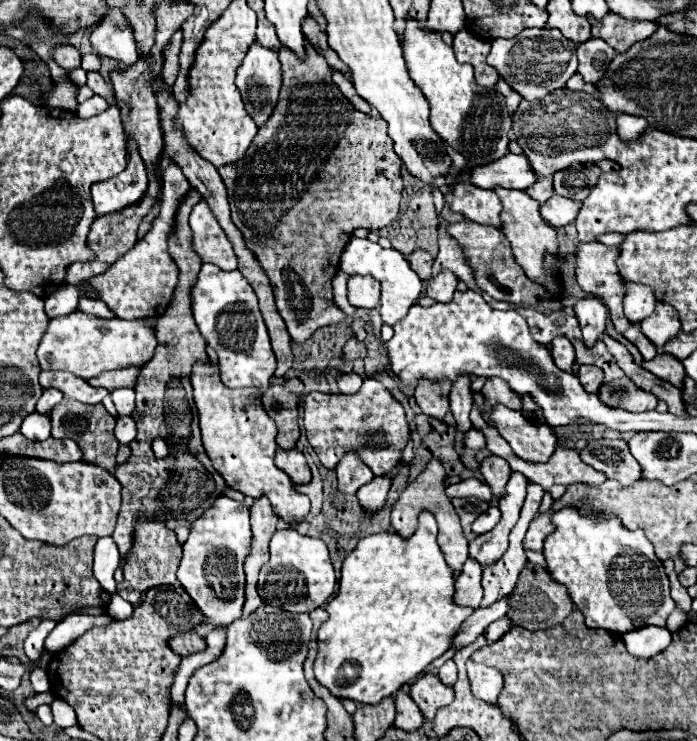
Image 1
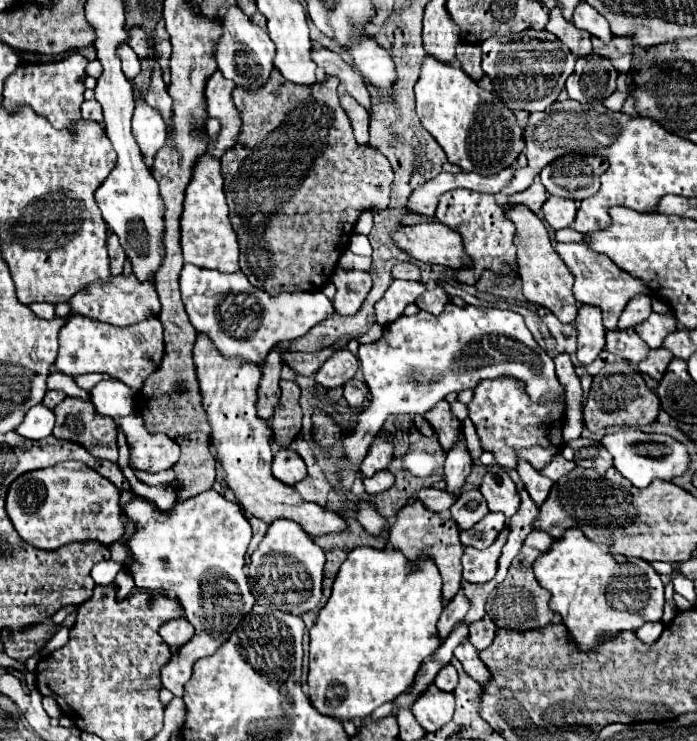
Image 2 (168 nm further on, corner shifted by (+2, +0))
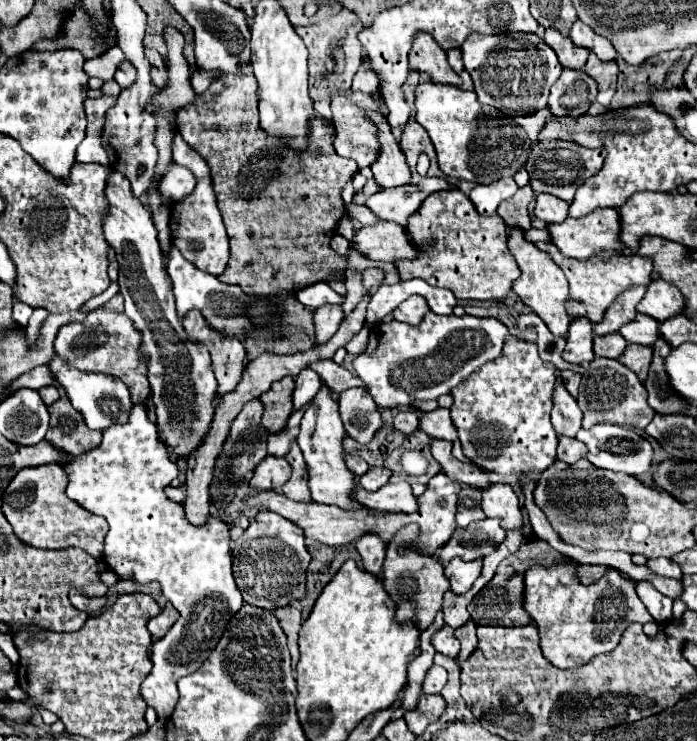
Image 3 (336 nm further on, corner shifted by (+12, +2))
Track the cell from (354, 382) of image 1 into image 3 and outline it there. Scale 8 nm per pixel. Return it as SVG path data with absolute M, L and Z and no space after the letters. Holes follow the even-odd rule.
M360 387L342 391L338 403L346 435L358 441L360 445L368 445L374 435L382 429L378 405L372 401L368 391Z

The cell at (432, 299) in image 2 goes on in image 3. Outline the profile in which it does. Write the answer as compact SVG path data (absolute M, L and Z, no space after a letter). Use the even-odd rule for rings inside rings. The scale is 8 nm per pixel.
M412 295L412 299L406 299L400 307L396 307L392 317L394 317L394 321L414 327L422 321L422 317L426 313L428 313L428 303L424 303L424 299L420 299L418 295Z

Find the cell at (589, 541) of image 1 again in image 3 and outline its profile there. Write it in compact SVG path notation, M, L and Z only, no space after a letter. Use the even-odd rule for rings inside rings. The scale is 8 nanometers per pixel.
M556 563L548 569L544 569L542 565L534 565L524 575L524 609L528 611L528 615L538 627L542 655L558 669L580 667L586 665L596 655L610 653L620 643L620 637L630 623L642 623L642 625L656 623L654 617L644 607L644 603L638 599L636 583L624 581L618 571L606 573L598 583L588 587L580 585L574 575L576 575L574 563Z

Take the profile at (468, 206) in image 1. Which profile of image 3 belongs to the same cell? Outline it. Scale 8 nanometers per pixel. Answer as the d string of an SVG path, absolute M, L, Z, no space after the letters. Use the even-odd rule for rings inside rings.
M458 189L436 191L426 197L404 229L422 253L416 259L398 259L394 263L400 281L420 277L430 285L450 289L456 299L488 301L506 297L512 283L520 277L520 269L506 247L506 223L498 215L480 215Z

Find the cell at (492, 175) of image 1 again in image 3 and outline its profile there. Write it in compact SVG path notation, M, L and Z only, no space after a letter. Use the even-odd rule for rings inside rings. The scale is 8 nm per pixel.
M424 177L420 185L394 187L392 191L378 191L366 199L366 207L382 221L394 221L398 225L408 223L408 217L420 207L420 203L434 191L450 189L444 179Z

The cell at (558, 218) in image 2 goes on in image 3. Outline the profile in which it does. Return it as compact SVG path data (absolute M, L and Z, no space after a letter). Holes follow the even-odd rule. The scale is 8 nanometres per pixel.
M538 193L534 215L538 219L542 219L544 223L560 223L562 219L568 217L568 203L562 201L560 197L554 197L548 193Z

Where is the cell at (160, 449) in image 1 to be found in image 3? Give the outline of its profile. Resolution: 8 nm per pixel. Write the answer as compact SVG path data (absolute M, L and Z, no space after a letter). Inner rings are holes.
M134 405L132 415L124 427L110 427L108 431L104 431L102 443L98 447L78 457L64 457L60 465L68 475L66 495L72 501L80 503L80 507L84 507L86 511L102 515L110 525L104 539L104 561L108 563L108 567L120 577L132 577L138 585L158 581L162 585L164 597L168 597L180 613L180 619L170 627L170 631L162 639L152 643L152 671L140 687L140 697L158 713L158 721L168 721L178 703L176 681L184 675L194 673L196 667L200 667L204 659L208 659L208 655L220 641L228 619L244 605L244 601L232 577L228 525L220 519L210 517L204 527L192 527L184 515L184 507L172 503L166 497L164 488L178 476L178 467L169 458L167 448L160 443L156 425L146 417L146 413L148 411L144 405Z

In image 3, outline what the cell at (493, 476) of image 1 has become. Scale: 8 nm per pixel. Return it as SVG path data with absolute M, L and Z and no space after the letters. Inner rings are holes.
M492 485L488 491L482 491L482 511L486 513L486 517L496 517L502 521L502 529L504 531L518 531L524 535L524 517L520 513L520 503L516 493L512 491L510 485Z

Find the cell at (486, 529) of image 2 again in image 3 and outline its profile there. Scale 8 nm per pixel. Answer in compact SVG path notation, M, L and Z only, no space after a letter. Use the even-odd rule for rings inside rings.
M484 519L470 523L466 529L456 529L452 539L440 549L440 563L448 563L454 557L474 561L492 553L506 537L498 519Z

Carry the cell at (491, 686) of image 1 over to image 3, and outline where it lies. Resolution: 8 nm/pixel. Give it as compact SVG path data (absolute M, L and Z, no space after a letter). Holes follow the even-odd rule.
M444 625L440 631L436 631L436 633L432 635L430 641L432 641L432 645L434 645L434 649L436 649L438 653L456 659L456 651L460 651L460 643L458 643L458 639L454 637L454 629L452 629L452 627Z

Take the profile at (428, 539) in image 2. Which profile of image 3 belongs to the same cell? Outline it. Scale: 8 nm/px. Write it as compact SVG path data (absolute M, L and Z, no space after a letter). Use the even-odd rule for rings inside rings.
M408 525L396 533L396 539L392 545L386 549L386 561L382 569L382 579L384 579L384 589L396 603L396 621L412 621L416 629L424 631L426 627L432 625L436 613L442 607L442 595L450 589L448 579L444 575L444 567L438 563L436 557L422 557L414 551L406 551L404 555L398 553L398 545L406 539L416 537L416 527Z

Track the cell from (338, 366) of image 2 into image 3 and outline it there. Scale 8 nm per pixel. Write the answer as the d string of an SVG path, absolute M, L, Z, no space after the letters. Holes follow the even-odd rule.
M302 369L300 375L296 377L296 389L292 393L292 403L294 403L294 411L300 411L306 407L308 401L312 401L312 397L316 395L316 391L320 391L322 379L316 371L312 369Z

